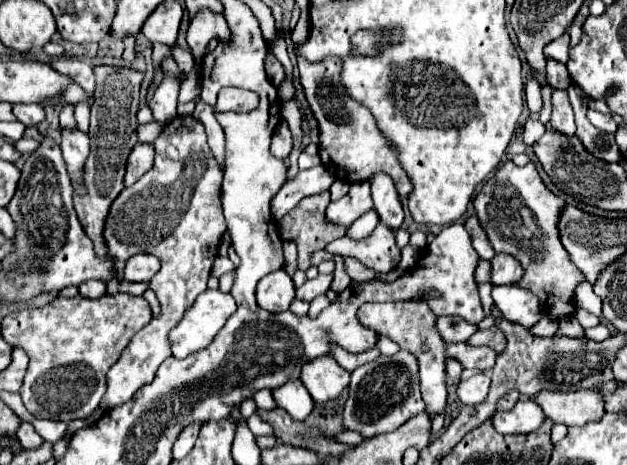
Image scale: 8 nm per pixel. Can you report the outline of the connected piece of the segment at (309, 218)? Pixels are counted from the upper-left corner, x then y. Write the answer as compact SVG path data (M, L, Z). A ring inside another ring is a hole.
M322 191L322 193L316 193L316 195L308 195L304 197L290 213L286 213L280 221L278 221L278 231L282 235L282 239L290 239L296 243L298 247L298 269L306 271L310 267L308 263L308 257L318 251L318 249L324 249L330 241L338 239L344 235L344 227L342 225L334 225L326 219L326 207L330 203L330 191Z

